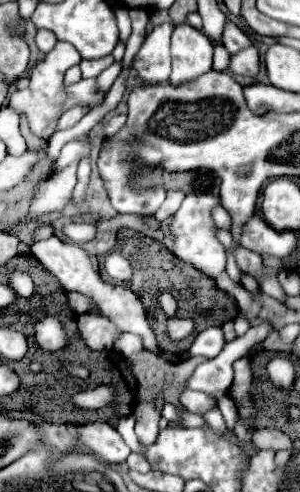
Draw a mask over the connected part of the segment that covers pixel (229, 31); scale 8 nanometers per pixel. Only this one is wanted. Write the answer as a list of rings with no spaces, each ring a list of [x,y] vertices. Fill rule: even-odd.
[[[230,22],[230,26],[226,26],[226,34],[224,34],[224,46],[230,54],[236,54],[248,46],[252,46],[250,38],[236,26]]]

